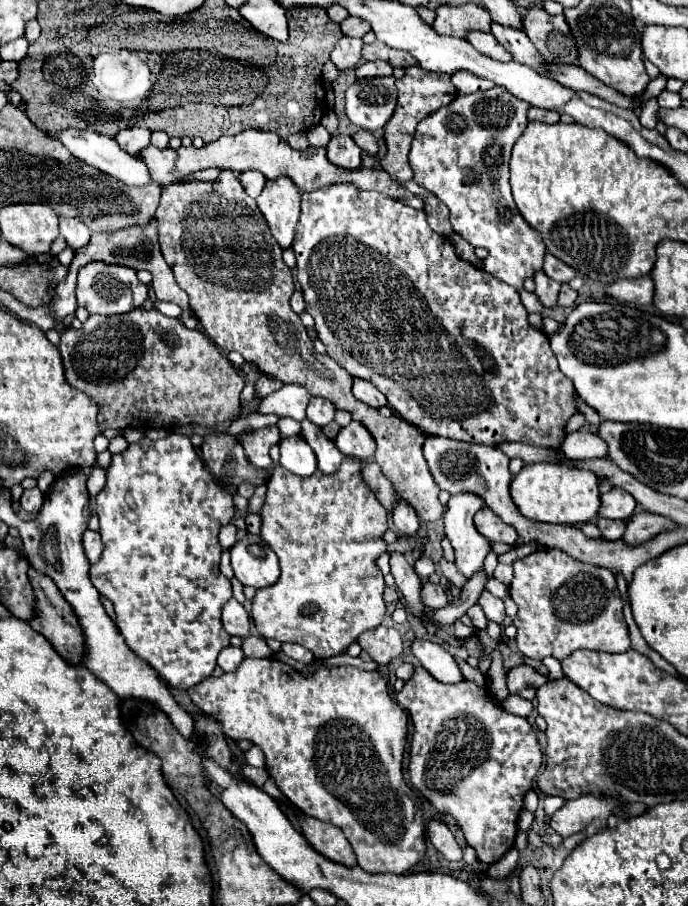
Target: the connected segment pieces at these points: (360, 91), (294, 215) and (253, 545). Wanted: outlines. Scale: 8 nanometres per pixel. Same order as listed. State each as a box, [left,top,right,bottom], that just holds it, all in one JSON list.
[[346,77,398,129],[256,177,300,249],[230,535,280,589]]

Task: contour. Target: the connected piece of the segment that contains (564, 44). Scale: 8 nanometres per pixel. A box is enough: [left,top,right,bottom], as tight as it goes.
[522,7,576,63]

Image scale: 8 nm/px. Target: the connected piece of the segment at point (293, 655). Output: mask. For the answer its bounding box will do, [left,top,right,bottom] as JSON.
[282,643,314,665]

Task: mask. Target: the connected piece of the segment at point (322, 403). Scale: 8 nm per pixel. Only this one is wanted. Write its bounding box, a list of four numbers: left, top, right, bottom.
[308,397,336,427]

